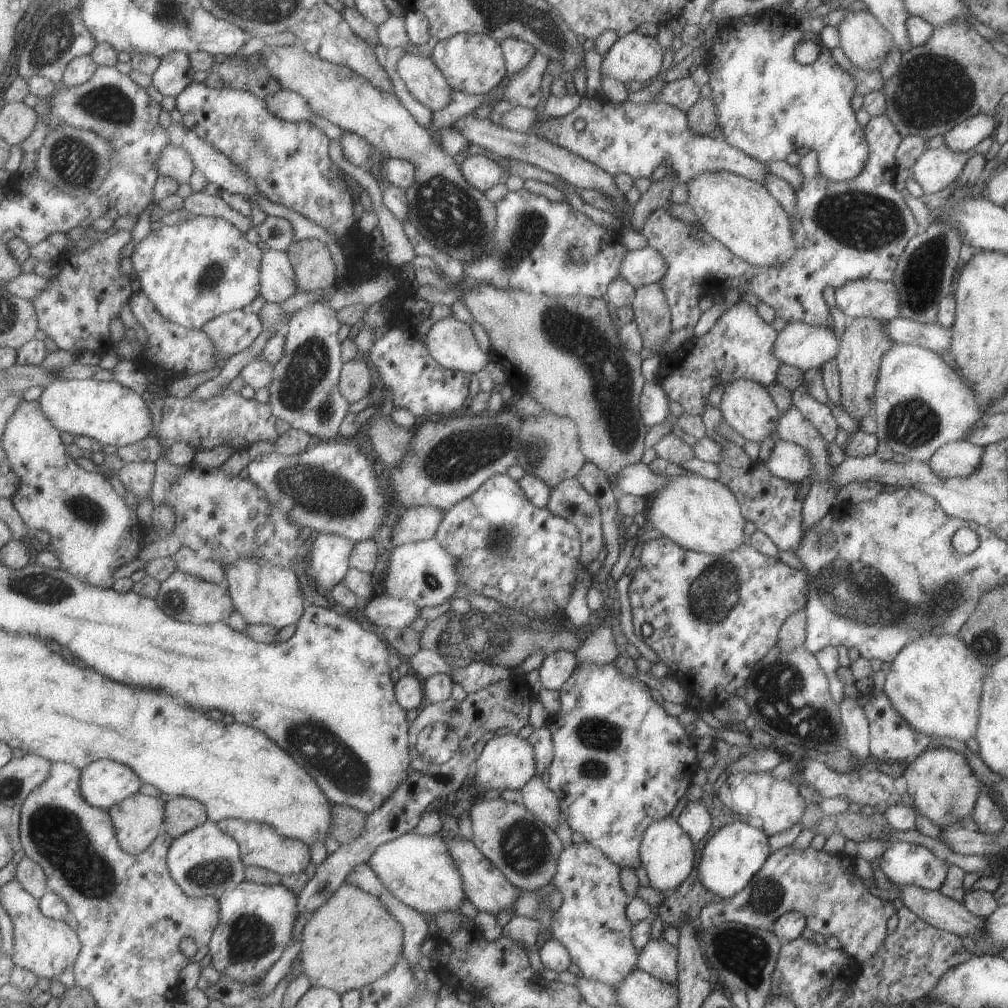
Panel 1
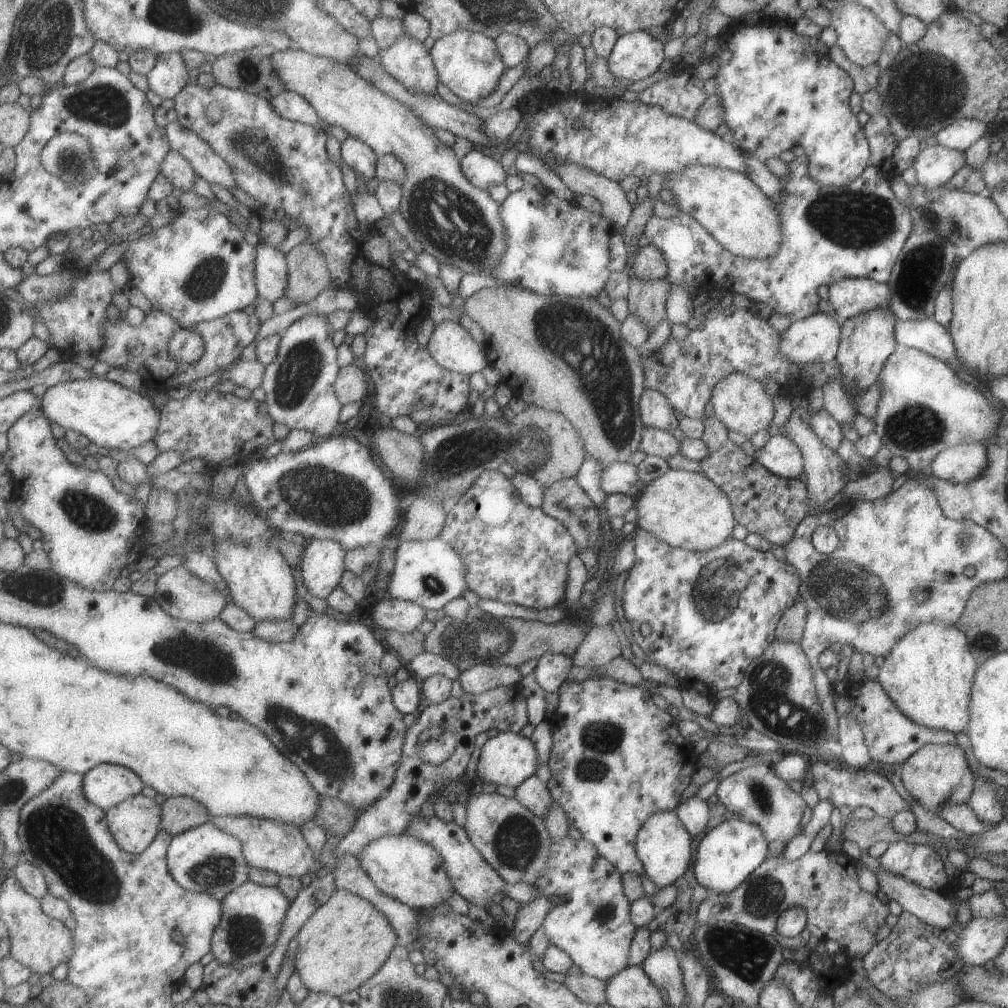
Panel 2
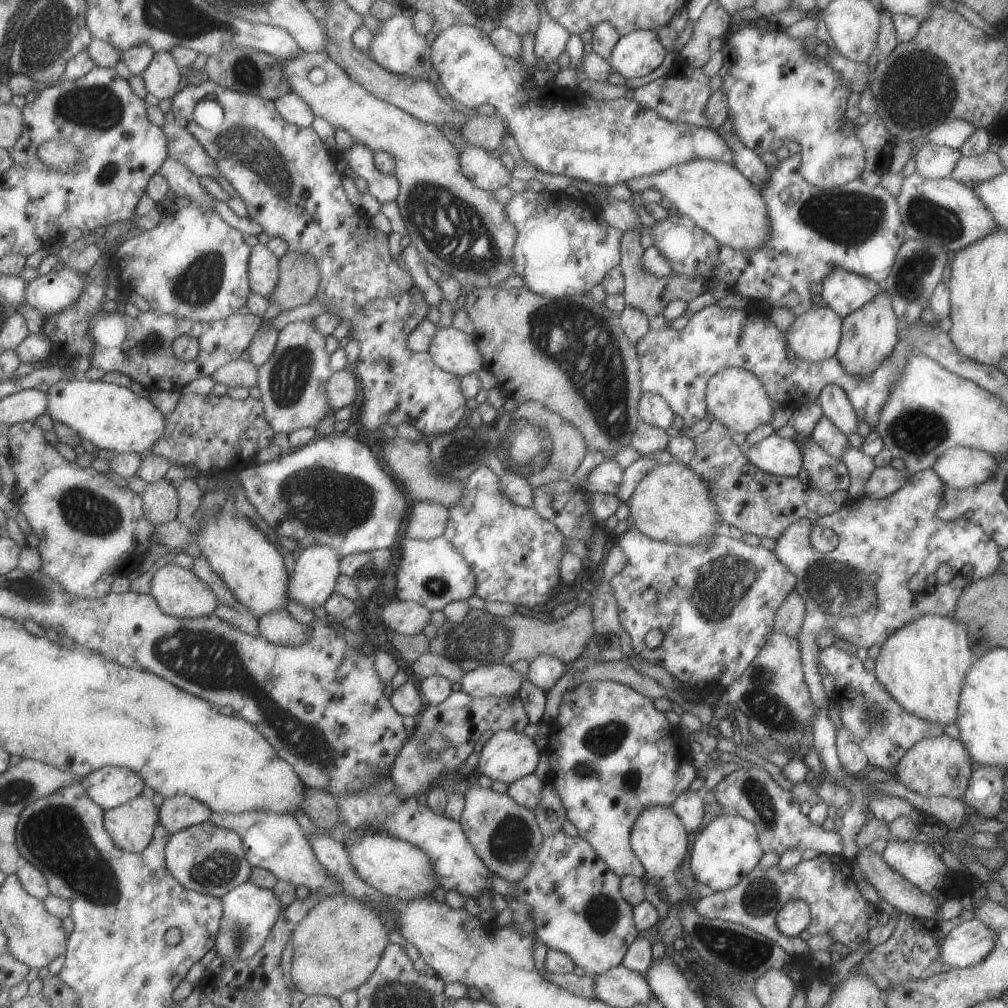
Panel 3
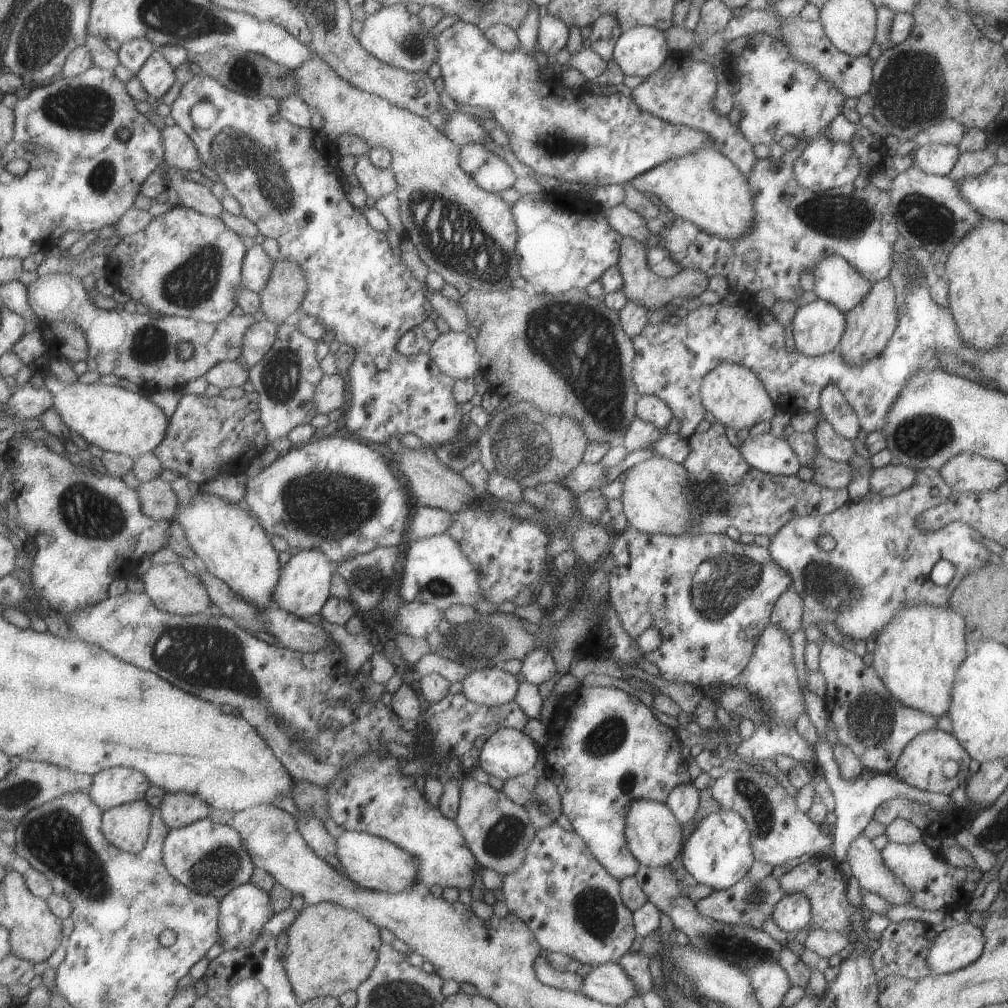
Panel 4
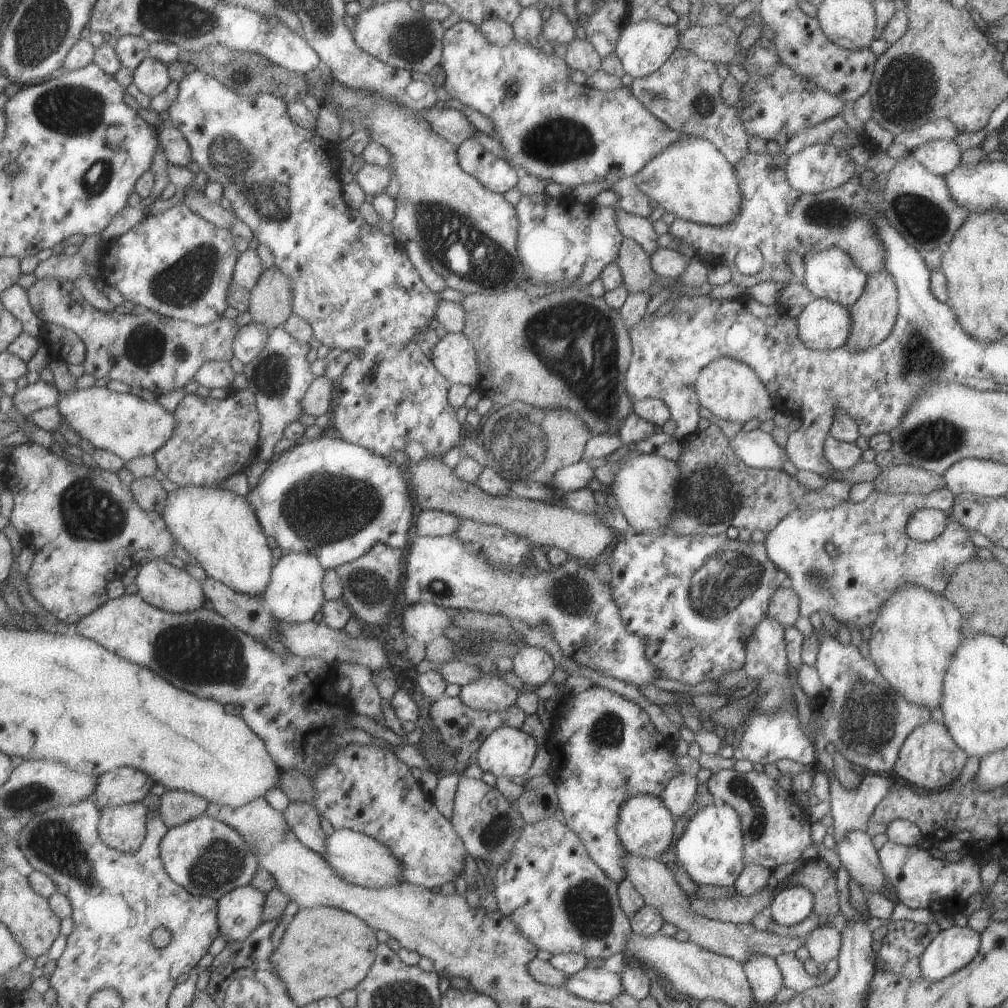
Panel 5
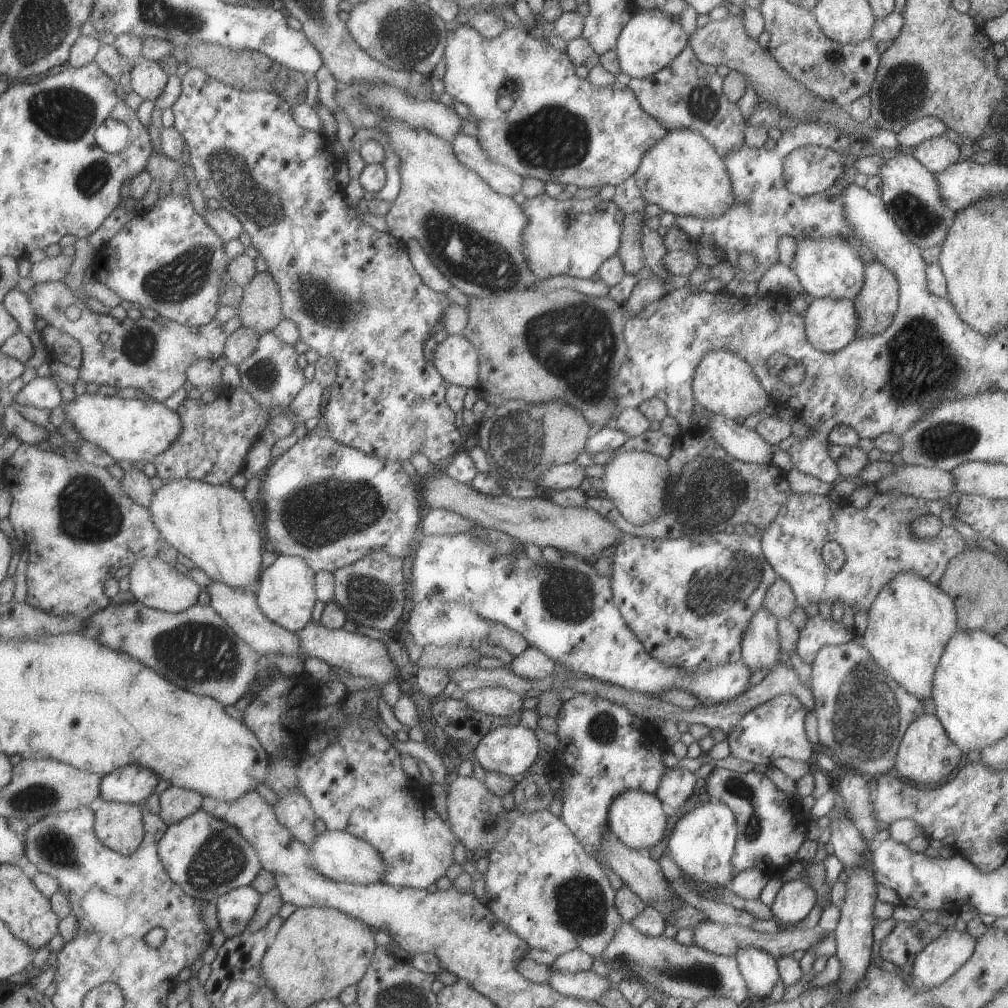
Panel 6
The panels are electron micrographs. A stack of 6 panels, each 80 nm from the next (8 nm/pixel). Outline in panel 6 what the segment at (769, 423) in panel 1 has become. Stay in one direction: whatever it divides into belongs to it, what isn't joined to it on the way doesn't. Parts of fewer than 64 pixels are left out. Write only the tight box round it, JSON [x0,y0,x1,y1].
[692,349,771,420]

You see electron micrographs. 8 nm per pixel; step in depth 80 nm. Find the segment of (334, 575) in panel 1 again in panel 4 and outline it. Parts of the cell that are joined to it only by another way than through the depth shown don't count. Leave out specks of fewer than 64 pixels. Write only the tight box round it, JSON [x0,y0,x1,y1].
[274,549,336,619]

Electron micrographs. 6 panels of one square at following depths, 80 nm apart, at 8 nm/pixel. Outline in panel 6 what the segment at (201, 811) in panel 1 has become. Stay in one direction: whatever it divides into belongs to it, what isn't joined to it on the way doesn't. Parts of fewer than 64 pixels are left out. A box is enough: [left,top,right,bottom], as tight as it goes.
[159,785,205,827]

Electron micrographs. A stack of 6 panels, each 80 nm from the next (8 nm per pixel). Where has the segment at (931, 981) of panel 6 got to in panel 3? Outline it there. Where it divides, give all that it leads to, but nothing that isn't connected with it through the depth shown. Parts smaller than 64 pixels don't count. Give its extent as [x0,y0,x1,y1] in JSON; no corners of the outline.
[940,919,996,968]

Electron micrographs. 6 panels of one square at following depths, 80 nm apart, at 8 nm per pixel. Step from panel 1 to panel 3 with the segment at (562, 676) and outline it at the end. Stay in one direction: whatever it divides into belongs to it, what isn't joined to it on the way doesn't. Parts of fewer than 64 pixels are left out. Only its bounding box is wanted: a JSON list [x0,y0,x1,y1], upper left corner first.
[528,654,567,692]

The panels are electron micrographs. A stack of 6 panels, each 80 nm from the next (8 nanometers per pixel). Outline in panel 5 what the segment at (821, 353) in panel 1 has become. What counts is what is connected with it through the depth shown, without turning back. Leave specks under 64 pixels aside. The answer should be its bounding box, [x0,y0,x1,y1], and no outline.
[794,299,850,351]

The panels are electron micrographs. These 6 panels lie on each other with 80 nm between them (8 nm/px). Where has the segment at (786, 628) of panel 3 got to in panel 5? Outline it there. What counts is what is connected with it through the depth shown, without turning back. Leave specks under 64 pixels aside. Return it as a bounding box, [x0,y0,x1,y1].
[766,585,798,628]

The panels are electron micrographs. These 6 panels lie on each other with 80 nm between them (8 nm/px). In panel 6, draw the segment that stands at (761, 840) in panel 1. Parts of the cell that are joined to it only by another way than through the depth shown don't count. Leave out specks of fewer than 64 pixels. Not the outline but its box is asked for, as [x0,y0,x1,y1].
[667,802,736,887]

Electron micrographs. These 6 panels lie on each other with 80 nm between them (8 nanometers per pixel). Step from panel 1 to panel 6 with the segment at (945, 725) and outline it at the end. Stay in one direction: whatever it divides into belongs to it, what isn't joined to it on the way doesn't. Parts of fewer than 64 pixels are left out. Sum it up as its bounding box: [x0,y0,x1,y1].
[862,573,959,701]

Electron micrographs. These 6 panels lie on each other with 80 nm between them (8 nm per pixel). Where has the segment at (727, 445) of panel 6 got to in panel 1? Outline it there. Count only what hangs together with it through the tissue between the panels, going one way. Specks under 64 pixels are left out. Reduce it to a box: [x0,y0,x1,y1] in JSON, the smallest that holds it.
[764,437,813,484]

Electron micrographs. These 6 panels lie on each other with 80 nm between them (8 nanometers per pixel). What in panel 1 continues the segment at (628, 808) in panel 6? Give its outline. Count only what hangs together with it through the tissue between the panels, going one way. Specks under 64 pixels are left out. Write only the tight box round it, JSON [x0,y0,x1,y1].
[639,815,695,892]

